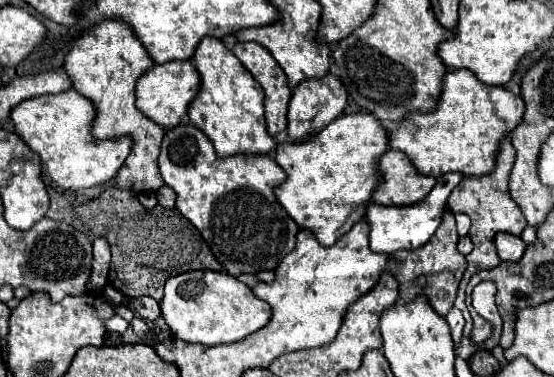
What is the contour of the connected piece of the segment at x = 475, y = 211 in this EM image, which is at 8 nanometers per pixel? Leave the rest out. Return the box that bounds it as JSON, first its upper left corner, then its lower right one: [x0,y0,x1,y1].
[448,140,526,360]

